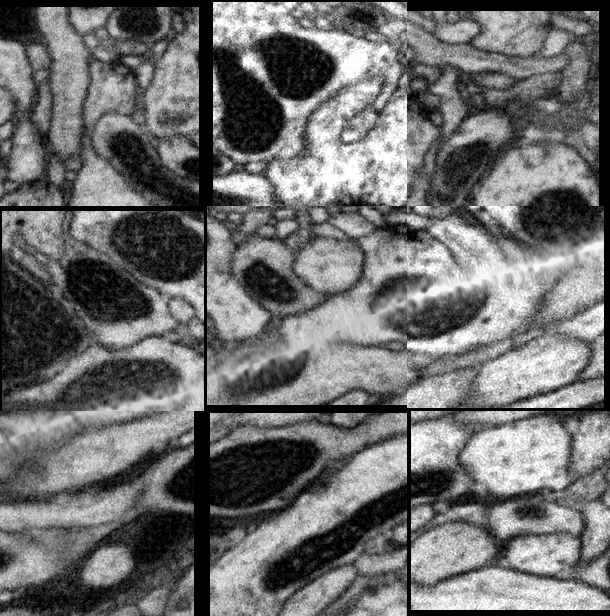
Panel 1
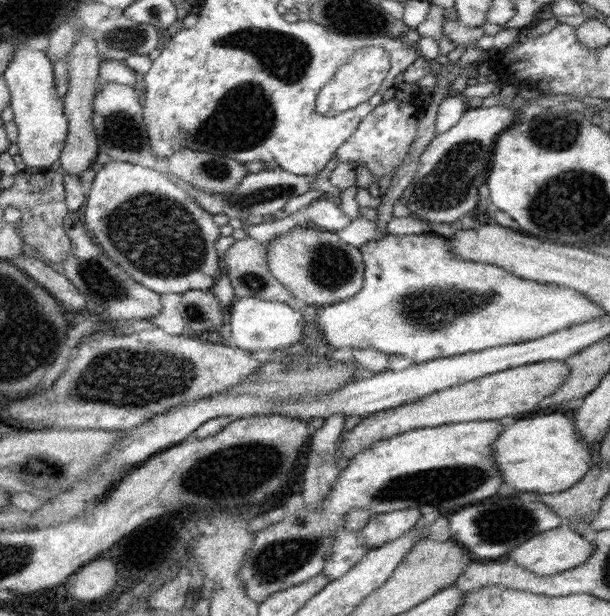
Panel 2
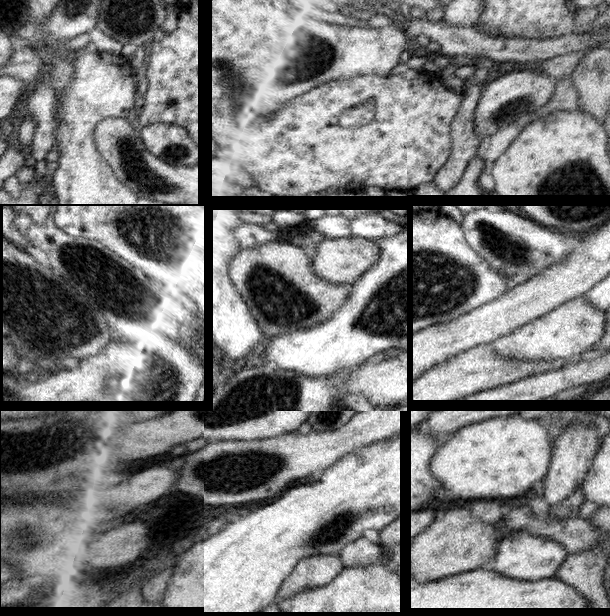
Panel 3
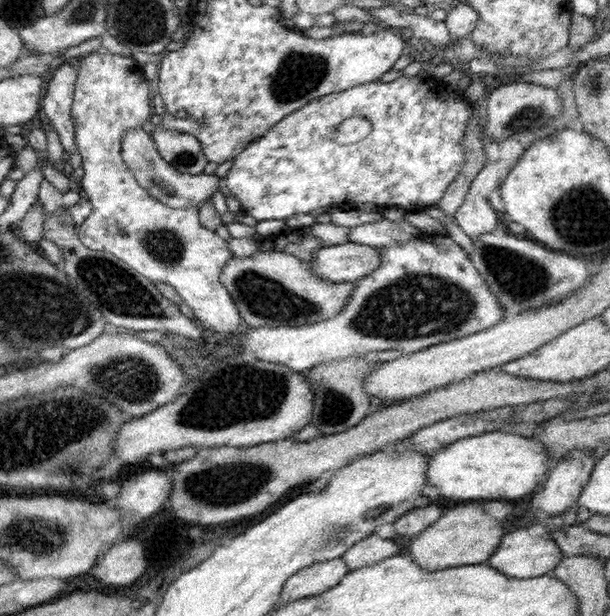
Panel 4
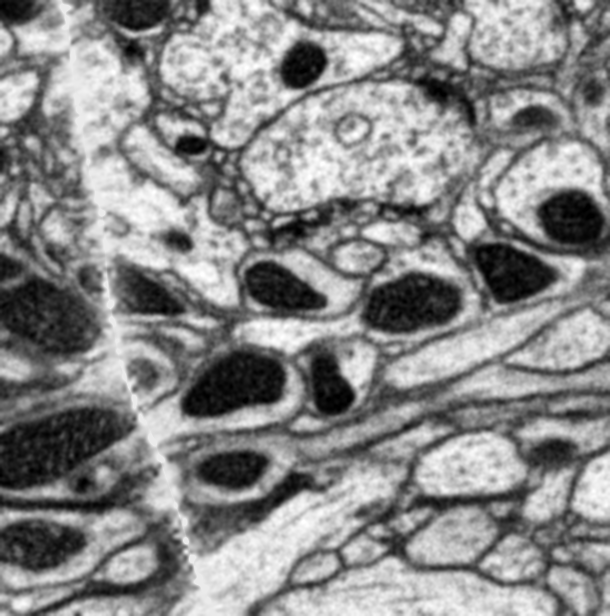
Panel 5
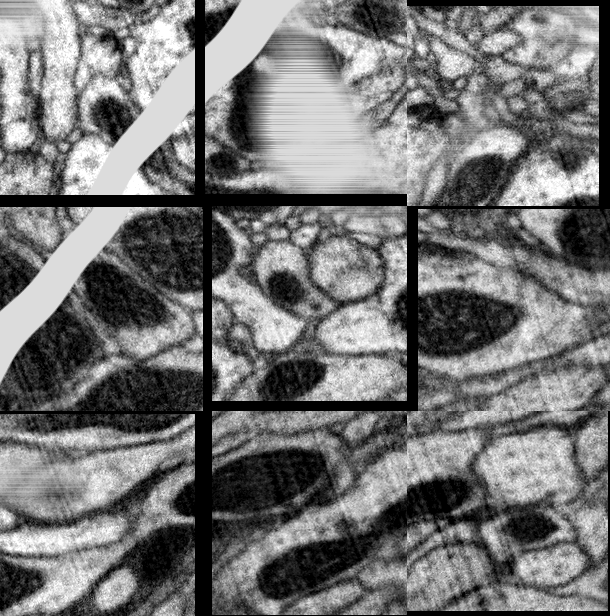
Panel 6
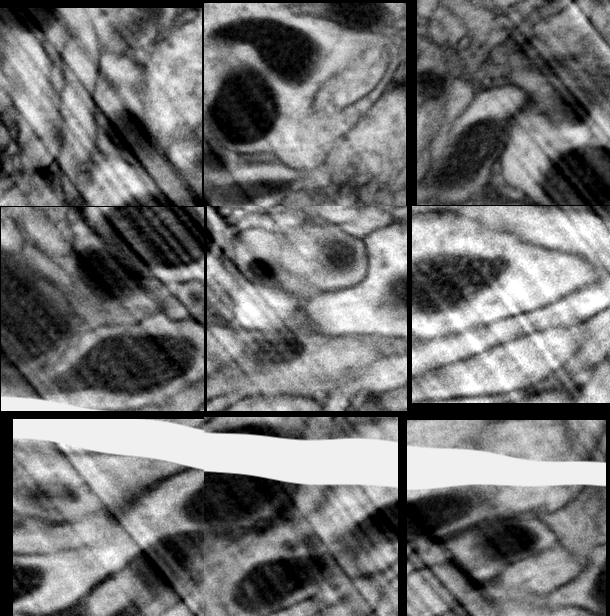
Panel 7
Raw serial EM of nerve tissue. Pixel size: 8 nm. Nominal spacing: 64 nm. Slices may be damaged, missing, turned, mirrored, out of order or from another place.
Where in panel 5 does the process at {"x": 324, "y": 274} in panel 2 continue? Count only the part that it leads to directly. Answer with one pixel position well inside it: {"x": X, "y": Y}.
{"x": 357, "y": 258}

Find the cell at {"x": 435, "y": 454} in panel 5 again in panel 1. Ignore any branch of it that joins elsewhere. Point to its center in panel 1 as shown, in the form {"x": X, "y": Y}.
{"x": 514, "y": 459}

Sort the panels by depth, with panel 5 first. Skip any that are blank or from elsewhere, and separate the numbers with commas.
5, 4, 3, 1, 6, 7, 2

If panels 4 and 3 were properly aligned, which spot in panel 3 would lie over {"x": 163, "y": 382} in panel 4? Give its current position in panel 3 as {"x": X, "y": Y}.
{"x": 178, "y": 384}

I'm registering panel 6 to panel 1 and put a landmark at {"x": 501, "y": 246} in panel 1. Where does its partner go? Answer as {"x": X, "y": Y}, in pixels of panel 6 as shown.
{"x": 540, "y": 263}

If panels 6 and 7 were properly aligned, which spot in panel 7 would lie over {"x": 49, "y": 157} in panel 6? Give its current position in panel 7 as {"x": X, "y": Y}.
{"x": 67, "y": 178}

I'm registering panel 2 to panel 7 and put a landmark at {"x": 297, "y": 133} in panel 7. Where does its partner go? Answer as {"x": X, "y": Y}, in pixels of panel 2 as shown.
{"x": 297, "y": 139}

